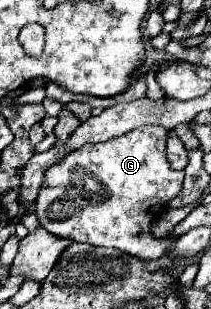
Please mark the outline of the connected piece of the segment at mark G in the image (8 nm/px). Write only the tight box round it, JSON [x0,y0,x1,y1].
[36,124,184,260]

